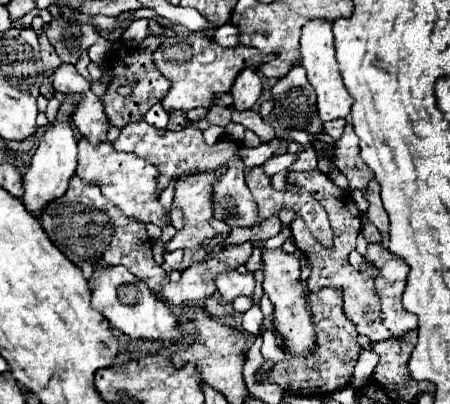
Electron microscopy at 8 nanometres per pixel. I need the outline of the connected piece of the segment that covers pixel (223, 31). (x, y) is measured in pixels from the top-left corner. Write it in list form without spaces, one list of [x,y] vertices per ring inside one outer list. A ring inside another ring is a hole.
[[[231,23],[215,29],[215,43],[221,47],[237,47],[239,45],[239,29]]]

